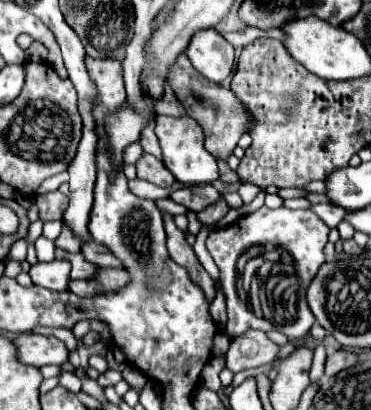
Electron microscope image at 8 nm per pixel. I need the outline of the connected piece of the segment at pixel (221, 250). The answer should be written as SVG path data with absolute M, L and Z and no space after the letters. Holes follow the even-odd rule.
M266 206L256 212L242 216L234 224L214 230L208 240L208 252L214 258L220 270L220 282L228 300L228 322L226 332L230 336L238 336L250 328L256 330L278 330L288 336L288 340L298 340L306 336L314 324L314 316L306 302L308 280L316 274L316 268L324 264L324 244L328 242L328 226L312 212L312 210L290 210L276 208L270 210ZM248 250L262 250L254 258L260 258L262 264L252 276L248 276L248 284L242 280L246 276L244 266L240 266L240 258L234 262L226 262L228 256L244 256Z

